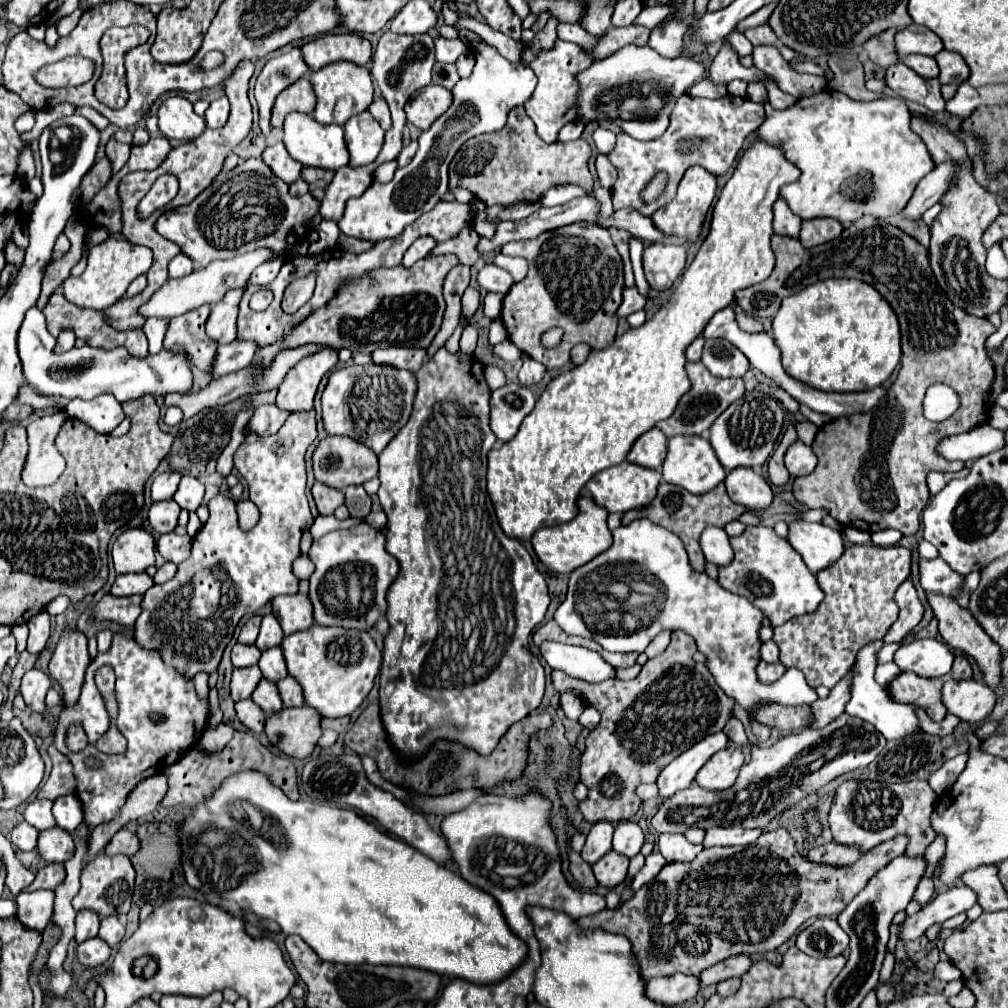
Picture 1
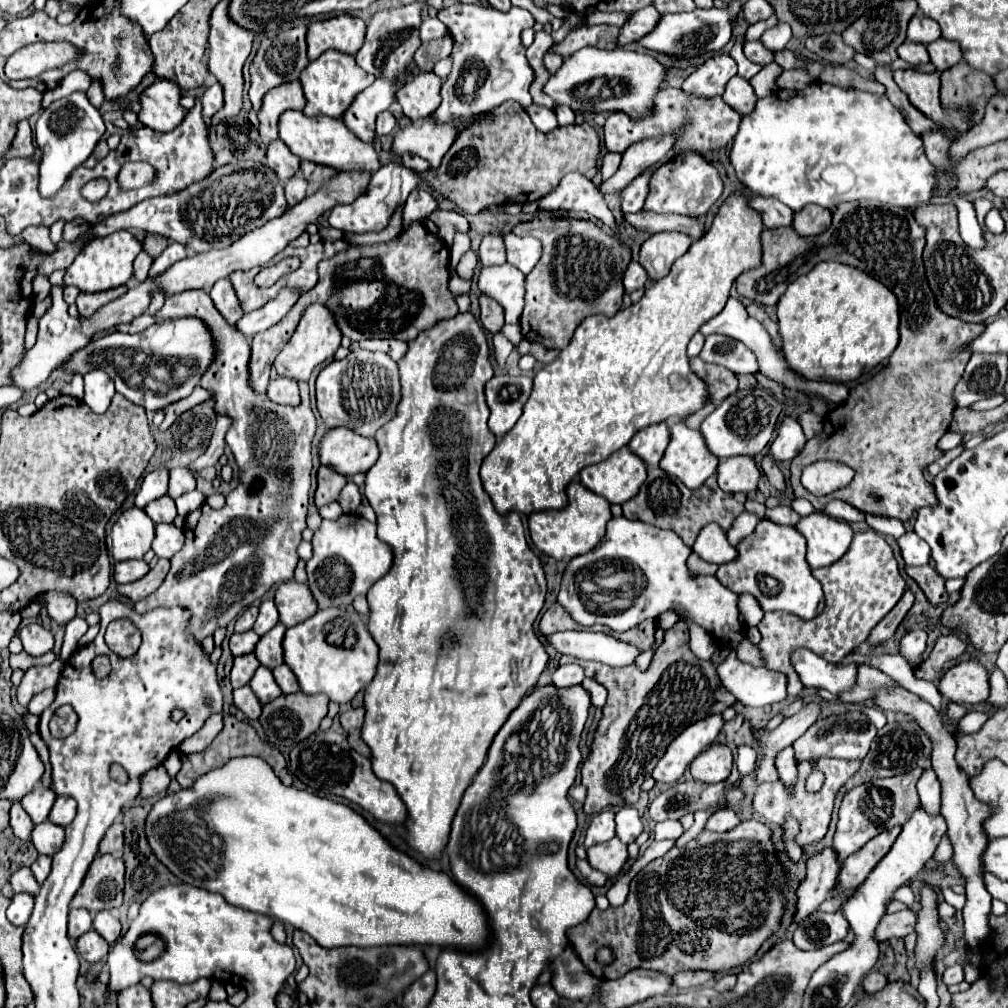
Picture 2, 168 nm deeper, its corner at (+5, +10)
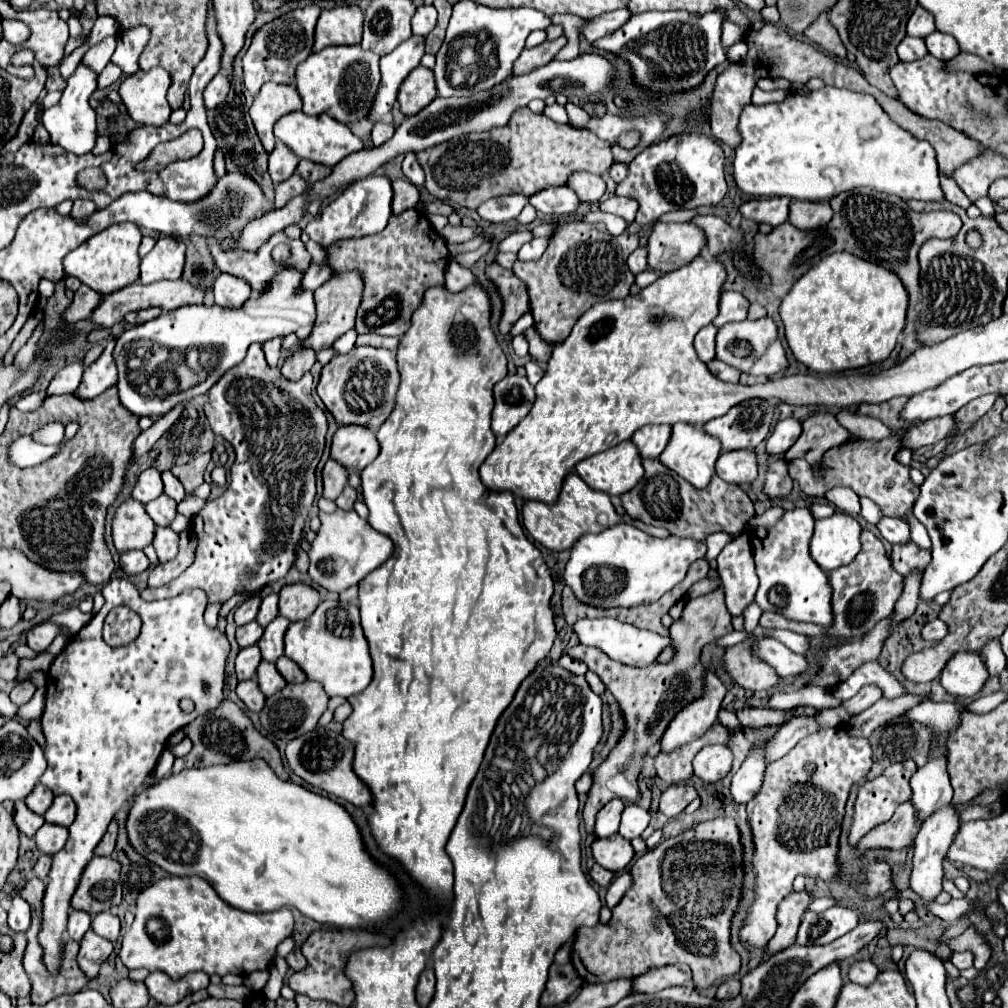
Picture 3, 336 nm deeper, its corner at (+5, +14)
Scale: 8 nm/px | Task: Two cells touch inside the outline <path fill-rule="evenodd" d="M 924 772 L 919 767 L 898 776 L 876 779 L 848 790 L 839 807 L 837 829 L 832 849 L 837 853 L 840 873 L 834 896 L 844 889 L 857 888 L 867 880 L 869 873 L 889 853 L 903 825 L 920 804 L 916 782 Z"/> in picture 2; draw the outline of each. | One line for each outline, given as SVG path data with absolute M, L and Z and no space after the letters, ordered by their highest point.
M915 767L898 776L876 779L848 790L839 807L839 821L837 821L832 846L833 851L837 853L840 867L843 867L846 858L852 856L854 852L884 830L897 825L901 827L905 825L910 815L913 815L914 809L920 804L916 782L919 781L923 772L924 769Z
M898 825L884 830L852 856L846 858L838 875L837 888L833 891L834 896L838 896L838 893L844 889L861 886L867 880L869 873L873 872L877 864L889 853L901 830L902 827Z

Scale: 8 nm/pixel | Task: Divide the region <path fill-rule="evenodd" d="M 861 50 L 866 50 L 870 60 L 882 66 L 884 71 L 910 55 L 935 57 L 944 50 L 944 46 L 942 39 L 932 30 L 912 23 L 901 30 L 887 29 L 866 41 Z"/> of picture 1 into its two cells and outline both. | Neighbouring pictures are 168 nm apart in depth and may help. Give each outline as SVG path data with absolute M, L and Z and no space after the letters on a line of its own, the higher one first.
M916 23L897 30L894 43L899 61L910 55L935 57L944 50L942 39L938 35Z
M887 29L882 34L866 41L861 49L868 52L868 56L874 64L882 66L882 71L899 62L894 43L896 31L897 29Z

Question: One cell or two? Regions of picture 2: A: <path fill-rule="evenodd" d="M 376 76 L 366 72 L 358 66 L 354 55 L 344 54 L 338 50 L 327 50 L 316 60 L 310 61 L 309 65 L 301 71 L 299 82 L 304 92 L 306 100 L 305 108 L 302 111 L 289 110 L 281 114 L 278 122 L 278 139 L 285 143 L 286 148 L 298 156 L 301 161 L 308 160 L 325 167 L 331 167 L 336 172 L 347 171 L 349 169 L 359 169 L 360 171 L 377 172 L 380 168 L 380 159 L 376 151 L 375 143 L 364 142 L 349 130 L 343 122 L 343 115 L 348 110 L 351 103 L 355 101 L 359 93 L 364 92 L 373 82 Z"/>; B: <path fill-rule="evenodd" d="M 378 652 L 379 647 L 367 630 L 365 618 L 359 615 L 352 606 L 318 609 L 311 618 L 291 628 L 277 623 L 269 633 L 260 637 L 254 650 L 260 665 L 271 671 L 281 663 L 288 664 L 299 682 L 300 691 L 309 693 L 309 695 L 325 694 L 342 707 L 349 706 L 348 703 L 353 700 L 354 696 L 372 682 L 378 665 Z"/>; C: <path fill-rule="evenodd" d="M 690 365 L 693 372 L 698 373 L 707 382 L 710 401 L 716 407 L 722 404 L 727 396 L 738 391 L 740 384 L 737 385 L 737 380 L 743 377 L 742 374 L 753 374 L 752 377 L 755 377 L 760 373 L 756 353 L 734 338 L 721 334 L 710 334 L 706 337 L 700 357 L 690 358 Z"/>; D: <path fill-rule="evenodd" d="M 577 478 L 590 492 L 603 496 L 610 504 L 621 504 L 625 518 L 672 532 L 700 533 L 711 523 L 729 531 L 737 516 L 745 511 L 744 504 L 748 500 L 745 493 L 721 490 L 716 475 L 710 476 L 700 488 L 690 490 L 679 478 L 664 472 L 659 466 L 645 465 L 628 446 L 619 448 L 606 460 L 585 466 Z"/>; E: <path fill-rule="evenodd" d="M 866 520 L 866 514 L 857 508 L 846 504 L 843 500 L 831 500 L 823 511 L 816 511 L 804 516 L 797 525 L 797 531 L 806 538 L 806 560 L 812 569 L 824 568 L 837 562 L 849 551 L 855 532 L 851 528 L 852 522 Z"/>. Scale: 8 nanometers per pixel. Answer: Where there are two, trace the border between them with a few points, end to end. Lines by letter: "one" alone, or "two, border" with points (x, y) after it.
A: two, border (301, 111), (309, 116), (323, 114), (341, 119)
B: two, border (288, 628), (284, 632), (281, 643), (284, 662)
C: two, border (700, 358), (710, 363), (723, 365), (740, 376)
D: two, border (648, 467), (645, 479), (636, 493), (621, 504)
E: two, border (822, 512), (845, 520), (850, 525)

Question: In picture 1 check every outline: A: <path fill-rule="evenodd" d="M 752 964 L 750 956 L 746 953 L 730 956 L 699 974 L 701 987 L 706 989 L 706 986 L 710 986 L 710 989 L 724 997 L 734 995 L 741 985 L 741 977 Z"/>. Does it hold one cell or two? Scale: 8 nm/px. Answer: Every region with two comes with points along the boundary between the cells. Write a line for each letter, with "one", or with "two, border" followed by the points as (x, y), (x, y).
A: two, border (740, 977), (733, 976), (722, 979), (713, 988)

